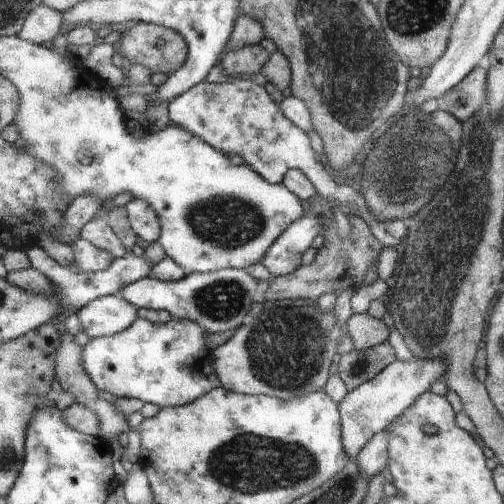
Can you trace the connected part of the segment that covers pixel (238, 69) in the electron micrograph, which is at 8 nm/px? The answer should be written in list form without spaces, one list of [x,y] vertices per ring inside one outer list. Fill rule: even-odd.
[[[261,45],[245,46],[240,50],[229,48],[221,67],[230,78],[254,78],[262,72],[271,56],[272,52]]]

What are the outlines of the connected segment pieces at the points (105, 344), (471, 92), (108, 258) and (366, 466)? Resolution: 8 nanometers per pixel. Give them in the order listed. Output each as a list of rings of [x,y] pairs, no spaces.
[[[140,317],[127,331],[110,337],[93,338],[85,347],[84,366],[96,386],[120,398],[140,398],[158,404],[162,409],[178,408],[210,394],[220,386],[220,375],[216,370],[216,349],[212,349],[210,334],[192,320],[173,318],[168,324],[154,324]]]
[[[476,67],[464,80],[444,92],[440,108],[466,122],[484,109],[486,88],[487,72],[482,67]]]
[[[82,236],[72,247],[76,254],[74,264],[78,270],[88,272],[88,274],[94,275],[96,272],[108,270],[114,264],[114,260],[117,259],[112,252],[98,248],[96,244]]]
[[[387,427],[384,431],[380,431],[356,456],[355,460],[358,462],[358,468],[366,476],[374,476],[386,468],[389,459],[388,432],[390,432],[390,427]]]

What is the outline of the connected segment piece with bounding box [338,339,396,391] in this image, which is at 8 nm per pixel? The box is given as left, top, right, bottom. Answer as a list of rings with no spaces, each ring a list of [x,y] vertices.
[[[387,339],[372,348],[352,349],[343,354],[338,363],[338,374],[350,391],[358,388],[360,384],[371,381],[394,360],[396,360],[394,348]]]

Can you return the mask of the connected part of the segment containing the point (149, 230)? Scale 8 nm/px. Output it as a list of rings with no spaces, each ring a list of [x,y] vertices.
[[[133,199],[127,205],[129,220],[134,231],[150,243],[155,243],[162,238],[162,224],[159,213],[150,202]]]

